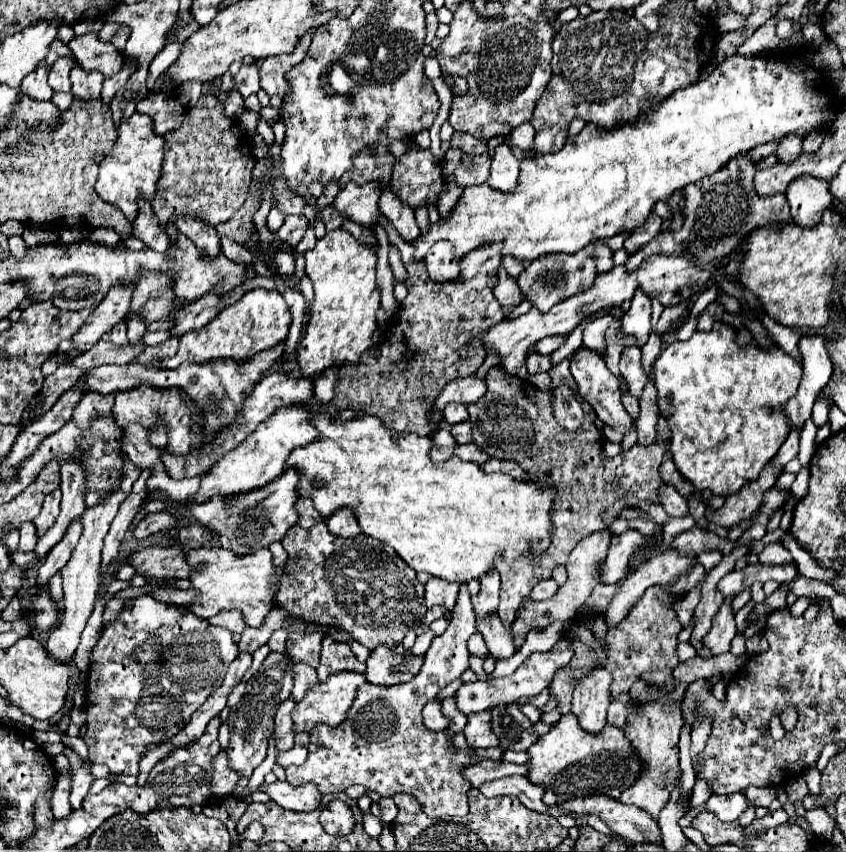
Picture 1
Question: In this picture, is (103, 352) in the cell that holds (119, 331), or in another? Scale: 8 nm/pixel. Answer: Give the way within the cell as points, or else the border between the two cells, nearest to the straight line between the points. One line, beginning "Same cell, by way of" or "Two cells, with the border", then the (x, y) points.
Two cells, with the border (102, 340), (110, 342), (111, 344), (117, 346), (126, 346), (130, 343)

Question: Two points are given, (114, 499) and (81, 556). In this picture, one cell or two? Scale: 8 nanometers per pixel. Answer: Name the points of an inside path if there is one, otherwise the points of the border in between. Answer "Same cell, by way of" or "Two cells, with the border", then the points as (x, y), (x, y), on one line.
Same cell, by way of (101, 529)

